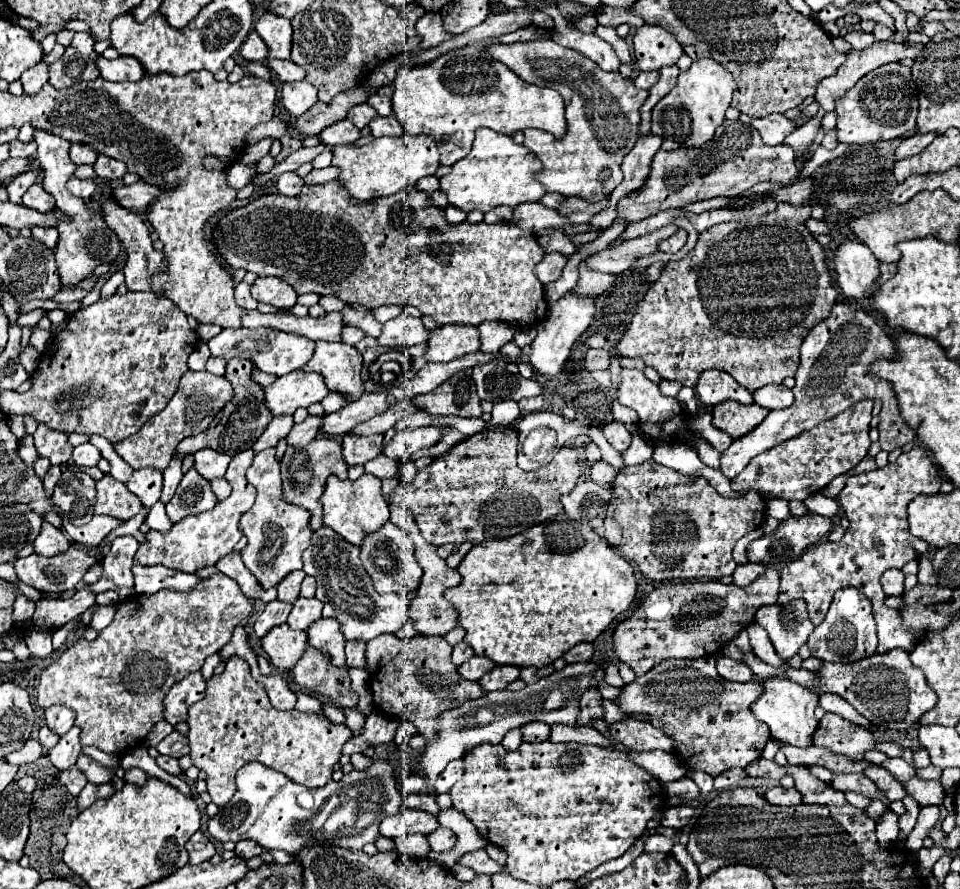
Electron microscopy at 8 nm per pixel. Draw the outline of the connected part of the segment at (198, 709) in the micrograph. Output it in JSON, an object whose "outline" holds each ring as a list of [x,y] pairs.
{"outline":[[[230,656],[224,672],[208,680],[204,700],[188,710],[188,726],[190,758],[196,768],[206,772],[208,794],[220,808],[234,796],[236,772],[254,760],[298,784],[324,786],[332,778],[344,742],[352,736],[350,728],[332,724],[324,716],[276,710],[264,686],[252,678],[248,662],[240,656]]]}

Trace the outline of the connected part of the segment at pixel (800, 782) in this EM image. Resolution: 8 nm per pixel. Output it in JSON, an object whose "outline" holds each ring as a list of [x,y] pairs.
{"outline":[[[786,766],[786,772],[794,776],[796,790],[802,794],[804,804],[846,804],[844,792],[838,792],[830,784],[814,778],[806,766]]]}

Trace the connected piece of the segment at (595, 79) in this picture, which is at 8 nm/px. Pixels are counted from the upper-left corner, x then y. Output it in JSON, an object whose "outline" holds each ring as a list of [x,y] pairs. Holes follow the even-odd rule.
{"outline":[[[554,40],[492,44],[488,54],[508,66],[524,82],[538,88],[554,88],[566,100],[568,130],[562,138],[536,128],[524,130],[524,146],[536,154],[544,170],[536,176],[548,192],[580,196],[598,202],[622,182],[622,158],[634,146],[640,130],[640,106],[648,90],[638,90],[620,72],[604,72],[596,62],[564,48]],[[588,108],[588,110],[586,110]]]}

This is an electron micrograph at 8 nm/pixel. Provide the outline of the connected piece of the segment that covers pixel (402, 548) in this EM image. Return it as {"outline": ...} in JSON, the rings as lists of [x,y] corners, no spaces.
{"outline":[[[388,520],[380,532],[372,532],[366,540],[360,544],[360,560],[368,572],[368,576],[374,582],[376,592],[398,592],[402,596],[408,596],[412,590],[418,588],[422,578],[422,568],[414,556],[414,542],[398,528],[392,520]]]}

